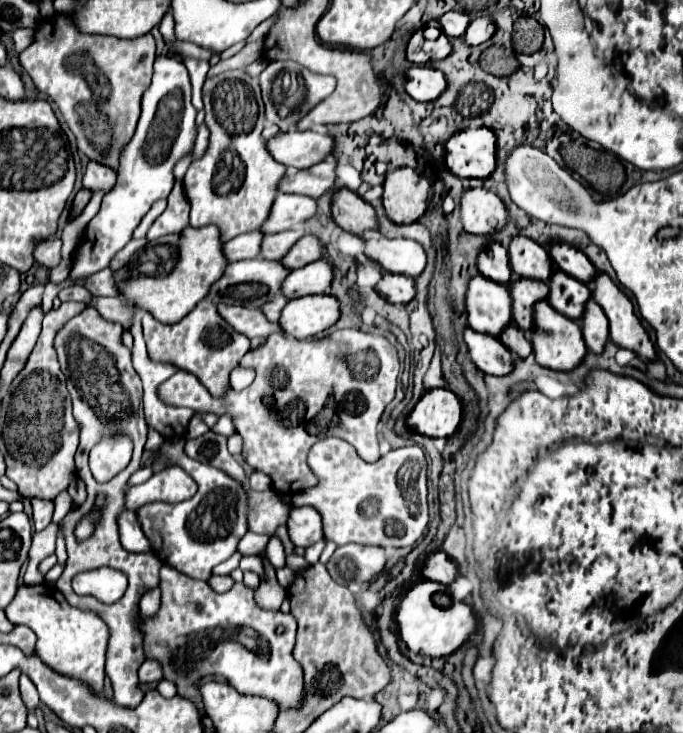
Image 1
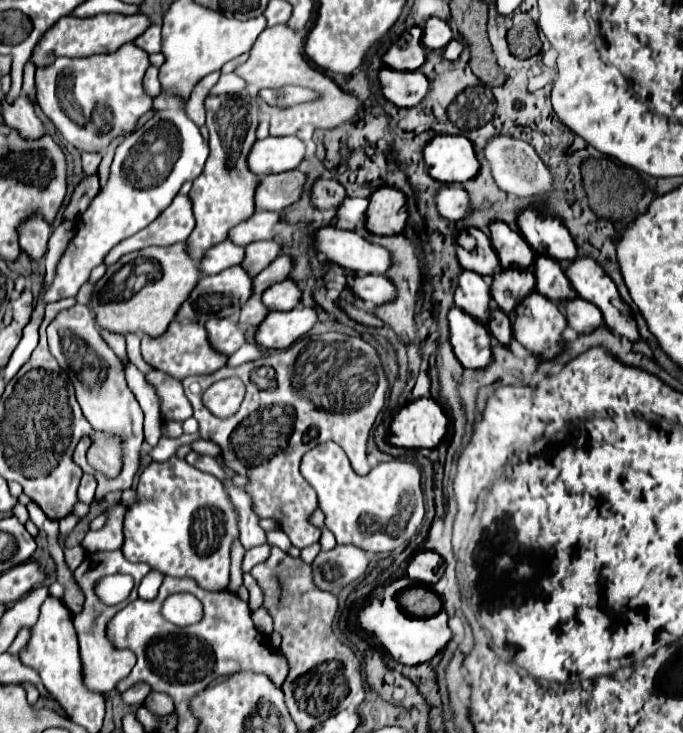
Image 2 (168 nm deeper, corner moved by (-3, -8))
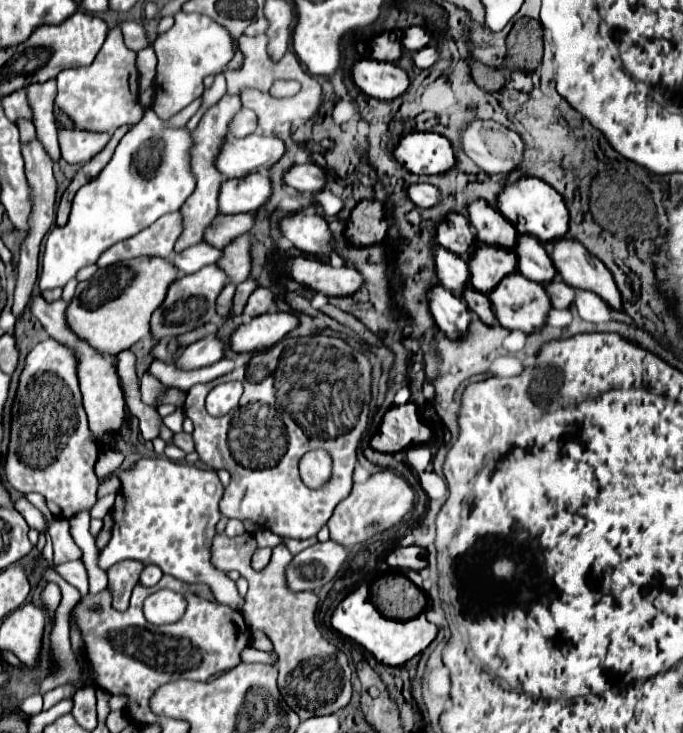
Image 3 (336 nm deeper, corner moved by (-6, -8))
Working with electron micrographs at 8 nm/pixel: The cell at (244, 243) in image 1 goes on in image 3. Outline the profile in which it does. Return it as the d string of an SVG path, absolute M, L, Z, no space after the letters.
M198 243L196 247L182 251L180 255L172 255L172 263L180 271L180 275L190 275L200 271L206 265L218 263L220 257L222 257L222 249L212 247L210 243Z

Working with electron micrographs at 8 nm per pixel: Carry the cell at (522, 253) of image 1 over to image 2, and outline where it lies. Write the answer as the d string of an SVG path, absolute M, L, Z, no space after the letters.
M503 221L489 223L489 239L501 267L529 269L533 265L535 253L527 247L525 239L517 231L509 229L509 225L505 225Z

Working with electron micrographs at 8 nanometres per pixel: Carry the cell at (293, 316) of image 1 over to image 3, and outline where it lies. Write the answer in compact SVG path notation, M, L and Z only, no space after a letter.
M266 313L238 327L232 337L234 351L264 351L284 339L292 329L300 325L294 313Z

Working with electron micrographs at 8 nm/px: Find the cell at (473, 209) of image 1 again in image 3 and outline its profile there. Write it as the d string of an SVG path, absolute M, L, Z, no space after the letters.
M416 183L408 187L408 197L418 205L418 207L436 207L440 203L440 189L428 183Z

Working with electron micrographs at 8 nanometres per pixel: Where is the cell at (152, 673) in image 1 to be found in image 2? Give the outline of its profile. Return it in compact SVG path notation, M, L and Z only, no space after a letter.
M139 683L139 685L133 685L129 691L123 691L121 693L121 699L127 703L127 705L141 705L145 701L145 697L149 695L149 685L145 683Z

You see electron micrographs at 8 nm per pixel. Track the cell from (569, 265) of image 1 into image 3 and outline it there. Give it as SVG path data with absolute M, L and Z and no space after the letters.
M526 177L514 185L504 187L498 195L496 207L516 227L518 235L532 235L542 243L552 243L568 233L568 209L564 199L548 183L536 177Z

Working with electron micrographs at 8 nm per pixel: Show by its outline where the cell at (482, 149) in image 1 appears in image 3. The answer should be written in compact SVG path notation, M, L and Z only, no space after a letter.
M438 133L406 135L394 149L394 157L416 175L440 175L456 167L452 143Z

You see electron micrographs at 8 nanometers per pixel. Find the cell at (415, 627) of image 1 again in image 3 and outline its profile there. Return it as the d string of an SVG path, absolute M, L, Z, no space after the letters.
M360 585L356 591L352 591L336 607L336 611L332 615L332 627L336 631L340 631L342 635L358 641L384 665L396 665L396 667L404 665L412 657L420 655L438 635L438 627L434 623L430 623L424 613L418 615L416 619L408 619L408 621L384 619L384 615L380 615L376 611L376 607L372 607L372 601L368 601L368 589L364 589L364 585Z

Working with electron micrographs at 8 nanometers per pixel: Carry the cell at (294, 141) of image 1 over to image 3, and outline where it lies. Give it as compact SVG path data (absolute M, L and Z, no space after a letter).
M248 135L244 139L228 137L216 159L216 167L224 177L244 177L270 169L286 153L286 143L278 137Z

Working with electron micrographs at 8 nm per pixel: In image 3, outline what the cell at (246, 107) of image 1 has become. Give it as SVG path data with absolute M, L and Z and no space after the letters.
M224 95L216 105L212 105L204 113L204 117L198 123L196 131L192 131L192 137L196 141L194 151L192 151L192 171L194 171L198 183L196 183L194 193L186 199L184 207L180 207L180 211L184 215L184 233L176 241L174 253L180 253L180 251L184 251L184 249L188 249L188 247L204 241L206 229L220 215L220 209L218 209L218 193L220 193L220 183L224 183L224 175L220 175L220 171L216 171L216 155L220 153L220 147L222 147L224 139L230 135L230 121L238 115L240 109L242 109L240 97Z

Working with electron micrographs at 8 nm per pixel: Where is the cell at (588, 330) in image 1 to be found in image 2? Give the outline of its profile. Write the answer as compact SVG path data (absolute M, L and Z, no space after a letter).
M573 297L573 299L567 299L565 303L559 303L563 313L565 313L565 319L567 323L577 331L577 333L585 333L585 331L591 331L591 329L597 329L599 325L603 325L603 315L601 311L581 299L581 297Z

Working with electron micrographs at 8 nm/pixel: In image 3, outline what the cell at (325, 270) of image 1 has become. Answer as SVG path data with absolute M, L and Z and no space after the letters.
M258 287L248 299L248 305L244 307L244 315L246 319L252 319L252 317L268 313L268 309L274 305L276 305L276 295L266 287Z

